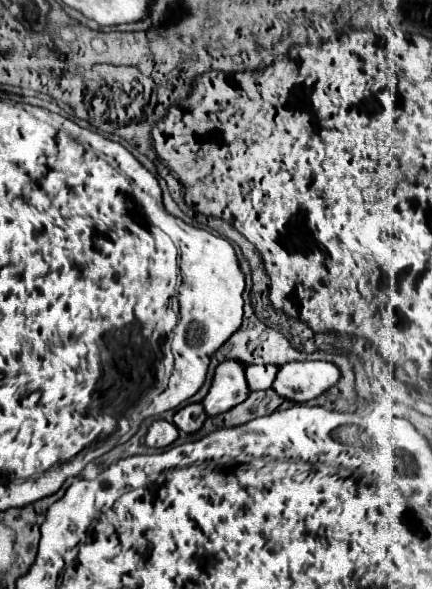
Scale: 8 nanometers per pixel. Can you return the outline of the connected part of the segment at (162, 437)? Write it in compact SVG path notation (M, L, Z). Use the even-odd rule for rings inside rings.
M156 419L150 425L150 429L144 437L144 443L148 447L168 447L176 437L178 437L178 429L172 423L168 423L164 419Z

